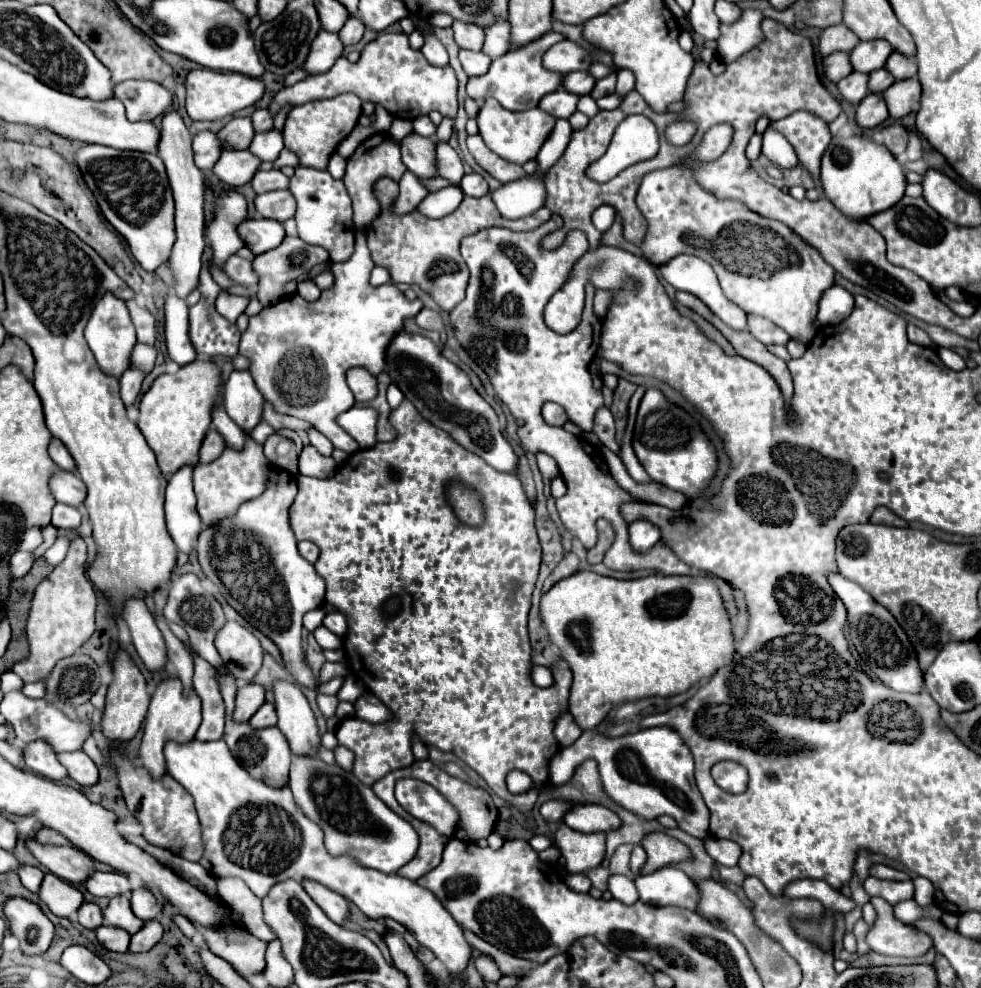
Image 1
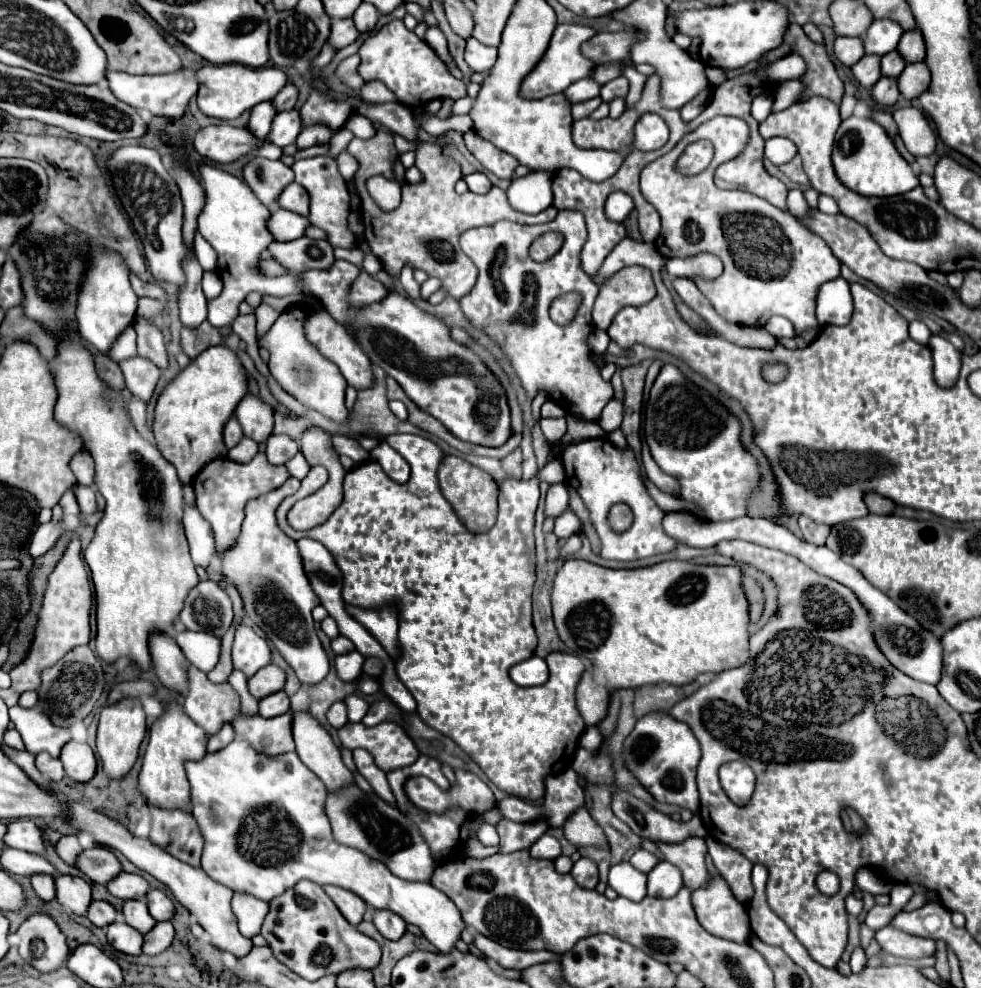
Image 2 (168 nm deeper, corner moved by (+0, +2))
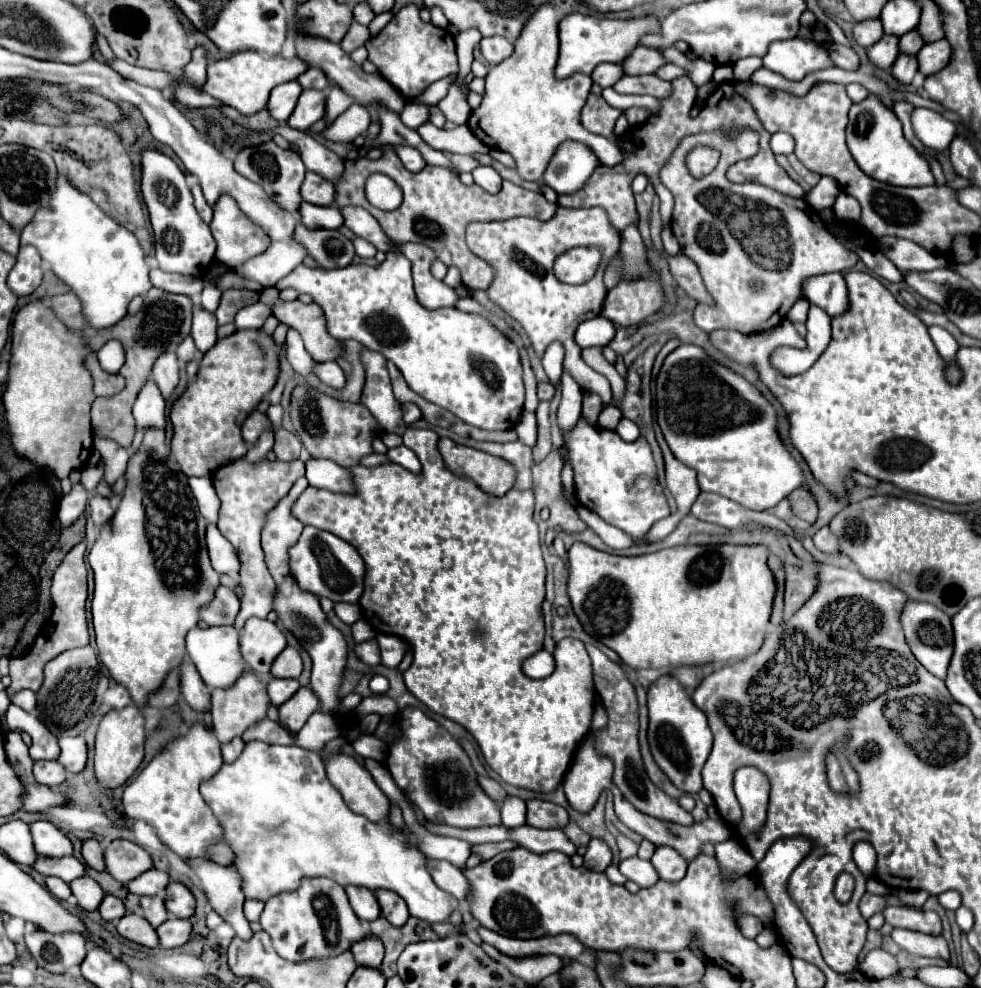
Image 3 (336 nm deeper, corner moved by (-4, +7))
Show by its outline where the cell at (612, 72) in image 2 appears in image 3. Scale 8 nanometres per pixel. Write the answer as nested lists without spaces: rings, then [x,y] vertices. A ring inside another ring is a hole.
[[[636,47],[632,55],[622,63],[626,75],[654,75],[668,61],[664,59],[664,51],[656,47]]]

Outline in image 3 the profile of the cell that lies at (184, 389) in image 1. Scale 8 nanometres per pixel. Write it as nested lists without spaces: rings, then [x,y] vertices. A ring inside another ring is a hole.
[[[242,329],[220,339],[204,355],[198,379],[172,405],[170,413],[174,425],[172,455],[188,477],[210,477],[214,469],[246,455],[248,445],[242,439],[242,421],[276,385],[280,373],[278,351],[280,347],[272,335],[260,329]]]

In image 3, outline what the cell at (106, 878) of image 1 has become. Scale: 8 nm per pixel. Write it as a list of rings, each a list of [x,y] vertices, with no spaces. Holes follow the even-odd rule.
[[[150,869],[146,873],[142,873],[140,877],[136,877],[134,881],[128,883],[128,889],[130,893],[134,895],[158,895],[160,889],[164,891],[166,885],[170,883],[170,875],[164,873],[164,871],[158,871],[158,869]]]

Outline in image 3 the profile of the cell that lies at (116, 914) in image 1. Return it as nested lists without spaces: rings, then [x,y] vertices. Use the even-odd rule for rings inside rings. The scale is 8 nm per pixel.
[[[154,895],[154,897],[142,897],[142,917],[148,919],[148,923],[152,927],[162,925],[166,919],[170,919],[170,913],[164,905],[164,897],[162,895]]]

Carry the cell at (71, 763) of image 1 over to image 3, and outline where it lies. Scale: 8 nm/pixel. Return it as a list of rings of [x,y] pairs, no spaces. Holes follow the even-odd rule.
[[[80,735],[78,737],[60,737],[58,745],[60,745],[58,763],[70,773],[80,773],[88,759],[86,741]]]

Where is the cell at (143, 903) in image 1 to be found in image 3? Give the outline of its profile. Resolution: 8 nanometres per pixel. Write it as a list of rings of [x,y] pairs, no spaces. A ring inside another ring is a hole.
[[[170,883],[166,889],[166,909],[178,919],[190,919],[194,915],[196,899],[182,883]]]

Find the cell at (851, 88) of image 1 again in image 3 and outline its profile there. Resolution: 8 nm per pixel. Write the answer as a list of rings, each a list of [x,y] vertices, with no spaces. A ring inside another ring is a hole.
[[[884,35],[876,45],[872,45],[868,49],[868,57],[870,61],[880,67],[880,69],[888,69],[894,65],[896,57],[900,55],[898,53],[898,41],[900,37],[890,37],[890,35]]]

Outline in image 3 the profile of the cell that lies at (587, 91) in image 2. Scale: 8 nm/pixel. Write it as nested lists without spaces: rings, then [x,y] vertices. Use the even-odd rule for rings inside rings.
[[[604,63],[598,65],[592,73],[592,79],[600,85],[600,87],[612,87],[618,79],[622,79],[626,73],[622,69],[622,63]]]

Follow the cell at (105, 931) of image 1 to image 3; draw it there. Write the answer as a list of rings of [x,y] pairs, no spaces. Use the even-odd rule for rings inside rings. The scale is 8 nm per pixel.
[[[124,915],[118,923],[116,929],[122,937],[140,943],[144,947],[158,947],[158,935],[156,929],[152,925],[148,925],[148,921],[140,915]]]

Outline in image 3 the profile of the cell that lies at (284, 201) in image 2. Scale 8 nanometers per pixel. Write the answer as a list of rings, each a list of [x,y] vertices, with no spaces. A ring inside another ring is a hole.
[[[308,171],[302,183],[302,197],[304,201],[314,205],[332,205],[336,197],[336,187],[334,183],[326,181],[322,175]]]

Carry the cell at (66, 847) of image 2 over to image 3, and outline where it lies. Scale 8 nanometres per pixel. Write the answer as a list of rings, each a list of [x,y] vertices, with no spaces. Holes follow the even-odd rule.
[[[86,839],[82,845],[82,855],[86,865],[90,865],[96,871],[106,871],[104,863],[104,847],[96,839]]]

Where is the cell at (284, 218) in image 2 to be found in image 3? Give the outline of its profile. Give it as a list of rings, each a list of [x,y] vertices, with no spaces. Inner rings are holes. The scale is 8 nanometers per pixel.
[[[302,203],[300,213],[302,213],[302,223],[310,229],[340,229],[344,225],[342,213],[336,205],[320,207],[312,203]]]

